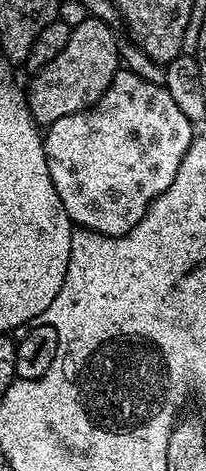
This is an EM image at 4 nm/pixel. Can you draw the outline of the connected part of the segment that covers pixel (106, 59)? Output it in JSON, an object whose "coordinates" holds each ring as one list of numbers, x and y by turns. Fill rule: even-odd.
{"coordinates":[[86,19,81,21,79,25,76,23,72,27,69,42,65,42,65,50,61,50,61,54,57,54,57,58,53,58,53,62,49,62,44,68,38,69,32,75,35,77,32,78,31,85,26,85,25,95,31,117,40,126,57,122,57,118,65,118,74,112,82,112,84,108,97,103,104,92,110,88,115,73,120,71,119,48,115,45,114,34,111,33,113,31,112,25,106,24,104,20]]}

